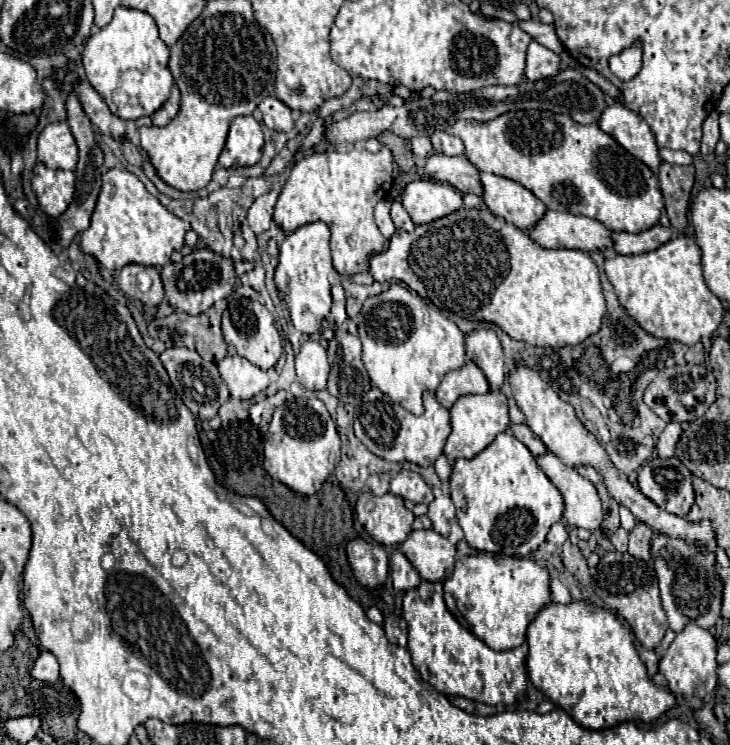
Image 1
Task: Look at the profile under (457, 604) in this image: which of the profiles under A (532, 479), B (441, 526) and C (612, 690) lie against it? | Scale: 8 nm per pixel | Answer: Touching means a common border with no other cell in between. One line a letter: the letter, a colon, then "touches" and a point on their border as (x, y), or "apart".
A: touches (503, 554)
B: apart
C: touches (532, 620)

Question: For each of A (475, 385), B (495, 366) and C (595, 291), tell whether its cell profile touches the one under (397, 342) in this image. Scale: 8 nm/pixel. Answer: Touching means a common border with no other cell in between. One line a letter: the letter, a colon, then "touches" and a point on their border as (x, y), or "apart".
A: touches (448, 372)
B: touches (465, 347)
C: touches (430, 302)

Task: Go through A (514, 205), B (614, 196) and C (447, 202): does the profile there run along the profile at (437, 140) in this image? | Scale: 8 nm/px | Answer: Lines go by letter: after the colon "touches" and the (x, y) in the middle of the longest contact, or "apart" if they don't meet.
A: apart
B: touches (459, 138)
C: apart

